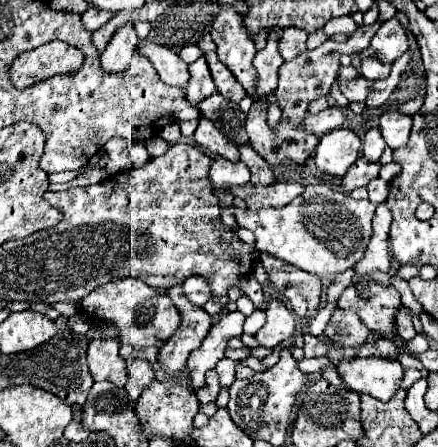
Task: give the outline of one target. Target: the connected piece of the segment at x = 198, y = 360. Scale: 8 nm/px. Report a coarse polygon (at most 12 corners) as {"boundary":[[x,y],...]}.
{"boundary":[[224,311],[204,343],[188,357],[192,387],[224,357],[232,337],[242,335],[246,315]]}

